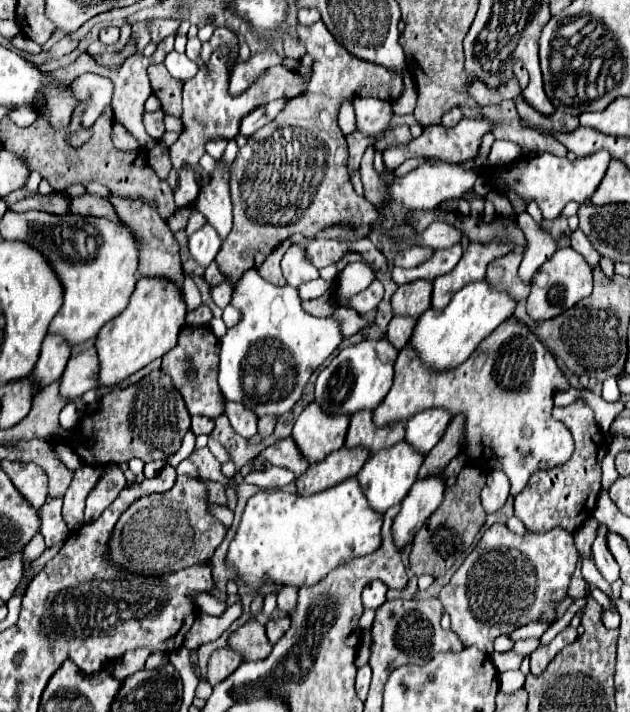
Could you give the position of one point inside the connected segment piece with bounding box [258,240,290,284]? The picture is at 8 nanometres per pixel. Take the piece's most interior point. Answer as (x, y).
(270, 270)

